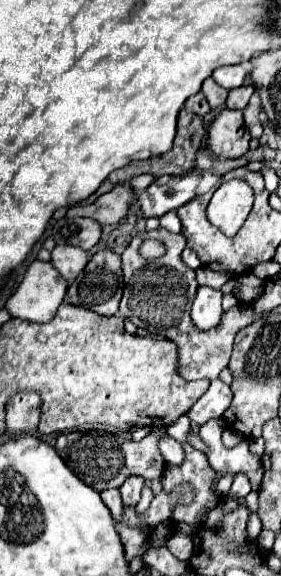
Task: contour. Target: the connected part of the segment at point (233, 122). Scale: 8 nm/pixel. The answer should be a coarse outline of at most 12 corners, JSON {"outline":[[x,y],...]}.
{"outline":[[222,109],[208,129],[216,157],[238,159],[250,133],[242,111]]}

